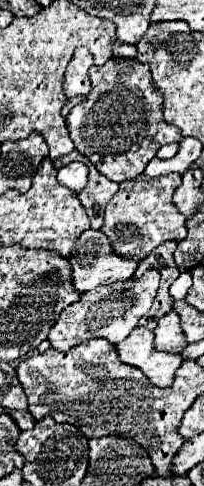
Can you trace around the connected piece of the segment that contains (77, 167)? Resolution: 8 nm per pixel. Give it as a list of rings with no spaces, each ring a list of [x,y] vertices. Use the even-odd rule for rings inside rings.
[[[71,162],[59,170],[59,182],[73,192],[79,192],[83,184],[87,184],[87,166],[81,162]]]

